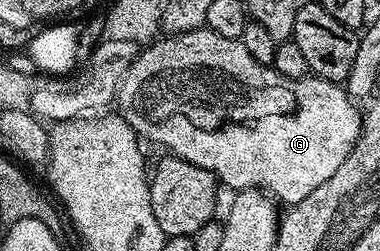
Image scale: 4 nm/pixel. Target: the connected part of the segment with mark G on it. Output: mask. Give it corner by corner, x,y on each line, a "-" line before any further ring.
205,26
192,29
190,32
166,34
161,38
147,43
139,51
138,56
131,64
131,68
122,78
122,84
118,88
116,99
117,111
143,141
151,140
152,143
166,148
162,150
165,150
169,155
179,156
204,170
208,170
218,177
225,187
227,184
230,190
261,188
275,201
281,202
283,200
286,206
296,205
304,198
308,198
308,194
312,194
312,190
316,190
316,186
328,182
328,178
332,178
332,174
336,174
337,168
344,163
344,158
348,158
348,154
352,154
352,146
356,146
358,135
362,132
363,113
341,83
325,80
313,74
295,80
286,78
271,65
256,62
256,58
252,58
252,54
248,54
248,46
244,46
241,39
224,38
221,34
216,34

